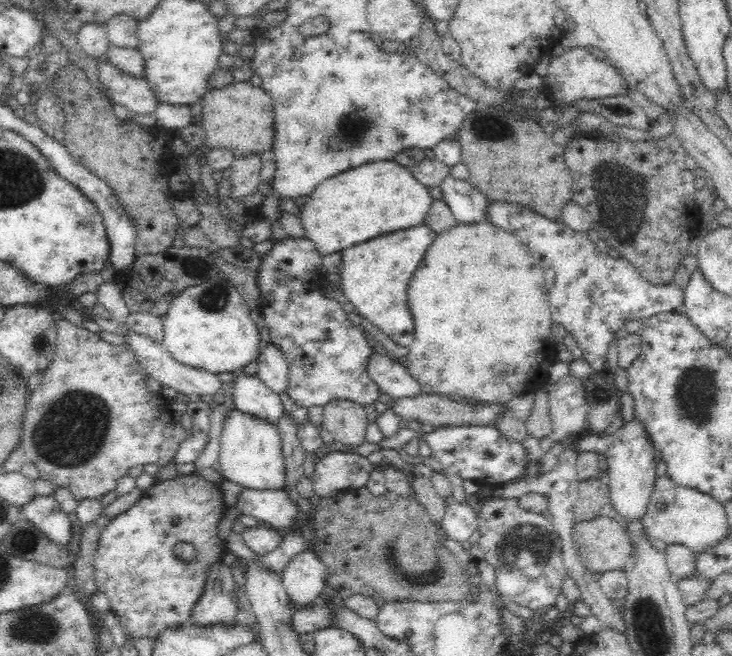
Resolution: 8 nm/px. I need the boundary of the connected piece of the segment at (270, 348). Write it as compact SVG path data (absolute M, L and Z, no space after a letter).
M271 342L260 352L258 358L258 378L276 394L288 388L288 365L282 351Z

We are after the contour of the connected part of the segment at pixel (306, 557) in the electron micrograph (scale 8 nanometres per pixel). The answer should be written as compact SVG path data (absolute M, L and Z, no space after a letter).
M311 548L294 555L282 570L281 579L295 608L326 598L328 569Z

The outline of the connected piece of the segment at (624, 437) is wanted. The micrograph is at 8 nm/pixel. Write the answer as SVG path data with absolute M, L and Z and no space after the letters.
M633 419L625 422L622 428L611 436L602 437L596 433L586 436L576 442L576 451L578 453L593 451L606 456L608 469L604 477L609 484L609 504L627 521L641 520L655 486L656 466L659 459L644 425Z

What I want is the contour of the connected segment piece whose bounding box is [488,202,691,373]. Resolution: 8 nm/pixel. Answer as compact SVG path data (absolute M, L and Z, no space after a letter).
M490 202L488 204L488 220L494 226L504 228L506 232L514 234L522 244L525 244L530 252L539 262L545 275L545 285L549 290L549 309L553 324L564 326L566 332L572 335L576 340L583 359L590 364L594 373L602 373L606 369L606 354L608 354L608 346L614 340L616 332L622 328L626 322L630 320L646 320L650 316L660 314L662 312L675 311L678 306L683 304L684 291L687 282L690 280L690 272L680 265L677 268L676 279L662 286L656 286L641 277L638 269L630 264L624 258L612 258L608 253L600 252L596 243L590 240L586 231L576 232L561 222L549 220L532 212L528 208L522 208L518 204L510 204L510 202Z

